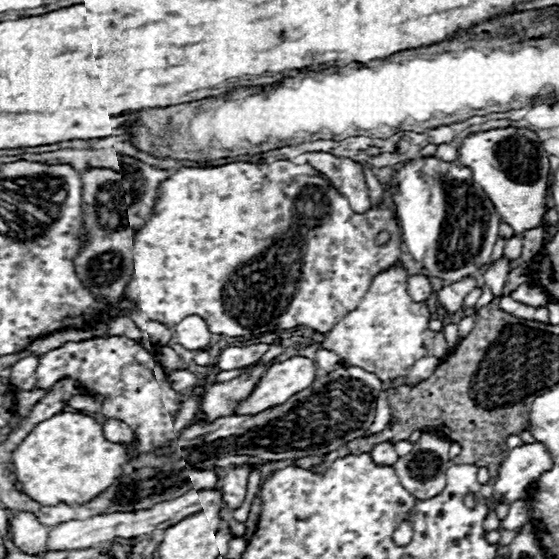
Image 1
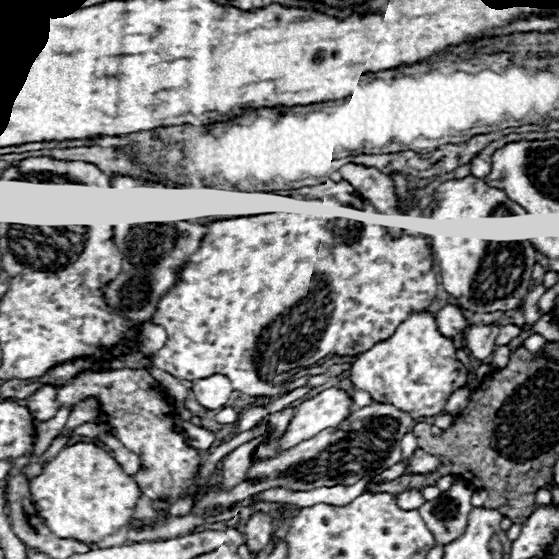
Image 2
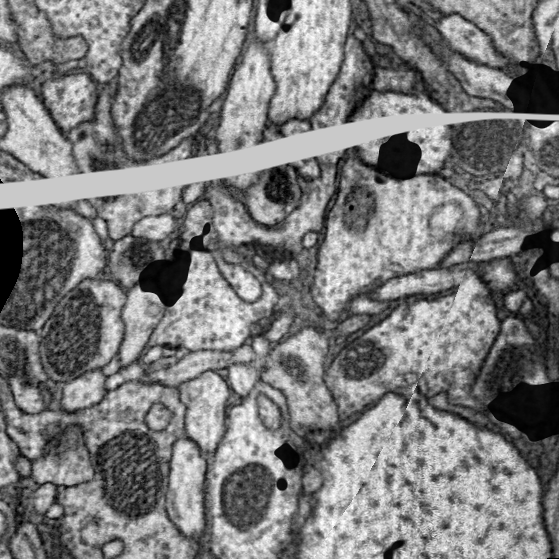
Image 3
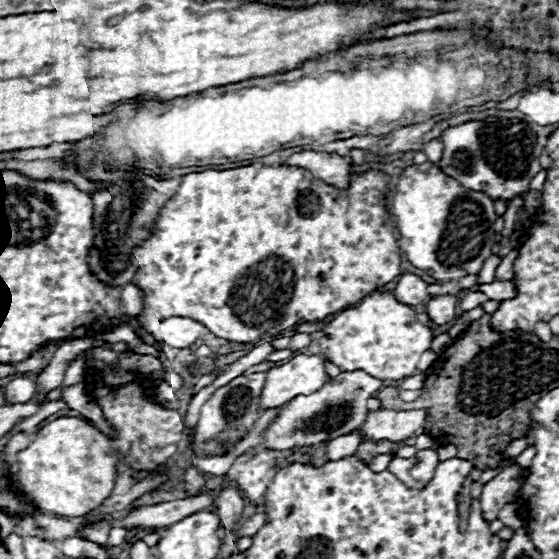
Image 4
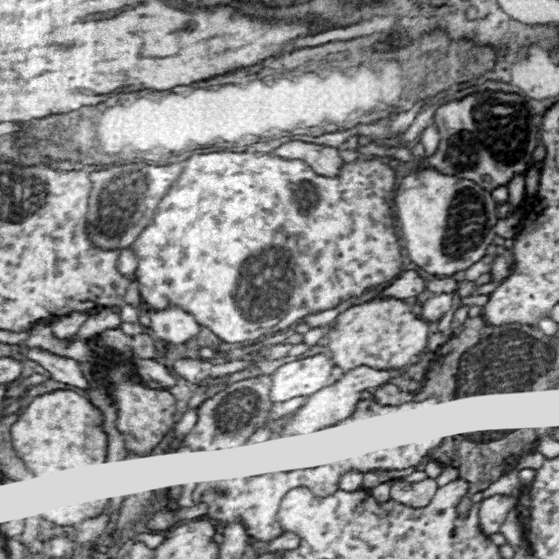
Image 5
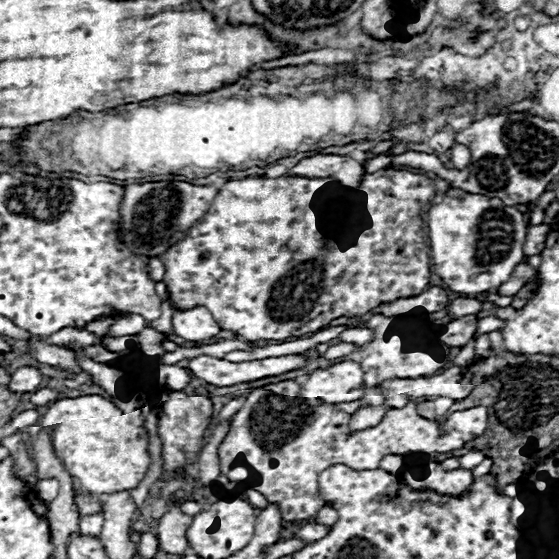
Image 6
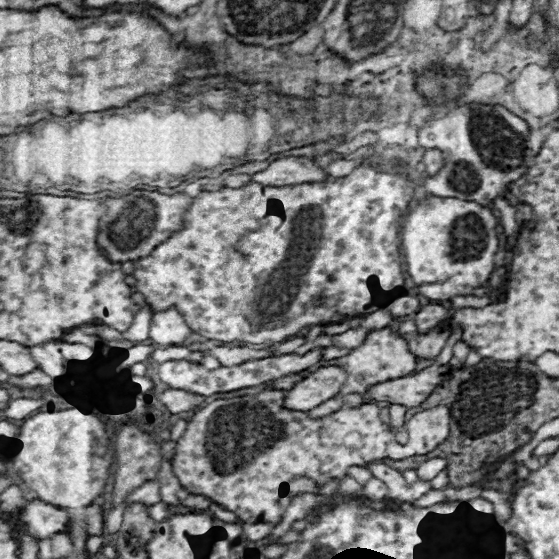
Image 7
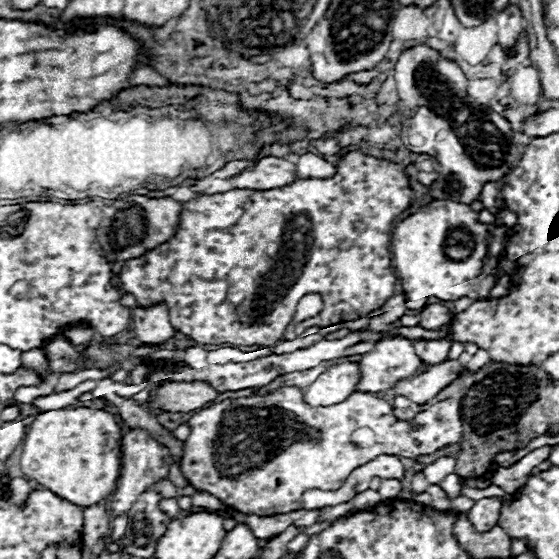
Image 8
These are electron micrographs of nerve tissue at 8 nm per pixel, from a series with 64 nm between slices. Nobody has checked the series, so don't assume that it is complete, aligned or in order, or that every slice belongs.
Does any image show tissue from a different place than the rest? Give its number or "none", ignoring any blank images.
3

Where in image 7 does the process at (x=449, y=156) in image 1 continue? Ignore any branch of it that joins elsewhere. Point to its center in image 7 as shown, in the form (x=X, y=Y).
(x=433, y=160)

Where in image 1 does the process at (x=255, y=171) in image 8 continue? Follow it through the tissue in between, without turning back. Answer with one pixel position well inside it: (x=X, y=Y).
(x=347, y=177)

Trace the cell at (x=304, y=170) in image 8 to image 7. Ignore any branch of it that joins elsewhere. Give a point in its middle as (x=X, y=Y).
(x=342, y=168)

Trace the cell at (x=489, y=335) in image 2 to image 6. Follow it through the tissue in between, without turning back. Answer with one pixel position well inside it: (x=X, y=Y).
(x=456, y=334)

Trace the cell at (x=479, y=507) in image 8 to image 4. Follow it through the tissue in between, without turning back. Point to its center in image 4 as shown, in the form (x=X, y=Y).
(x=506, y=487)

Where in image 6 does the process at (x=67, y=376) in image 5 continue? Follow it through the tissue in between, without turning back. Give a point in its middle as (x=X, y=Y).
(x=45, y=354)

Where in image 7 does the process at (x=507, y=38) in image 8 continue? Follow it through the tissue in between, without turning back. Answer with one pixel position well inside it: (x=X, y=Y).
(x=524, y=1)

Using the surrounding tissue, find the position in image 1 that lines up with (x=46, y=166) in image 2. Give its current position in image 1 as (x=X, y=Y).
(x=19, y=174)

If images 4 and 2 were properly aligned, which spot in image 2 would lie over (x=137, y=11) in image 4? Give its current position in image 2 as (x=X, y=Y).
(x=176, y=27)

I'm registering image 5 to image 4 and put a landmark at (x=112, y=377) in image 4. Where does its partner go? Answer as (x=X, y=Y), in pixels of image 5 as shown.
(x=107, y=353)

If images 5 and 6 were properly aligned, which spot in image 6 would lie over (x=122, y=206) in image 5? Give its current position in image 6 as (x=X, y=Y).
(x=152, y=219)

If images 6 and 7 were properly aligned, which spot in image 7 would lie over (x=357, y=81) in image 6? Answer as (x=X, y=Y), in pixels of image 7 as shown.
(x=327, y=86)

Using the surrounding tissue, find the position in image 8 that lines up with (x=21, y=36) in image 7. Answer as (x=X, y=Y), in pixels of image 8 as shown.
(x=11, y=40)

